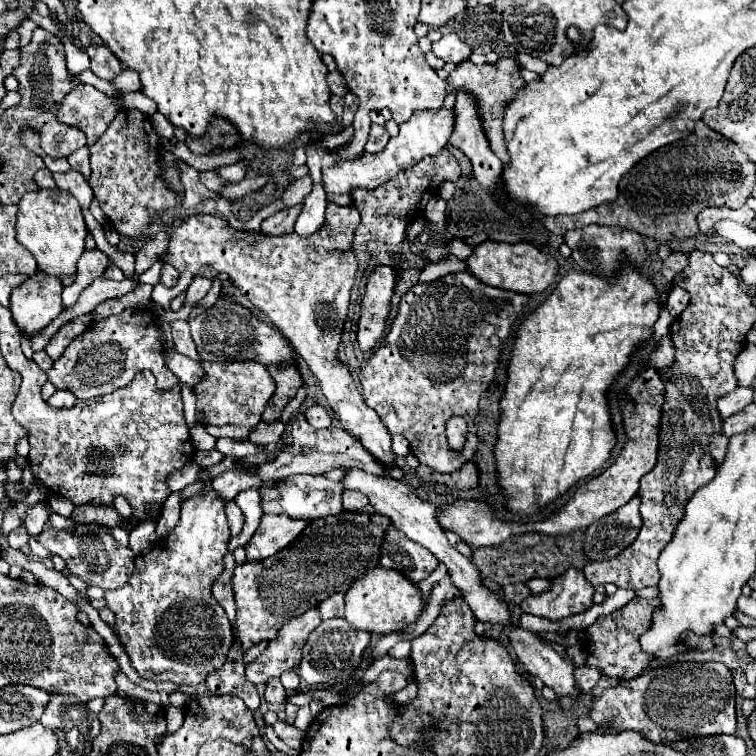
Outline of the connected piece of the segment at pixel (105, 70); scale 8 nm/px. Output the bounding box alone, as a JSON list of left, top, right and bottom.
[86,43,122,81]

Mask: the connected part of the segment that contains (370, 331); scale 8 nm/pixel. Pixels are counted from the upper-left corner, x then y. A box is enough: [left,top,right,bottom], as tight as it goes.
[358,265,394,353]

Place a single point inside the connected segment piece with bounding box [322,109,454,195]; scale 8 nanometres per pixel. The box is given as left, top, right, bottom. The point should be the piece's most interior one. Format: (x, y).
(427, 132)

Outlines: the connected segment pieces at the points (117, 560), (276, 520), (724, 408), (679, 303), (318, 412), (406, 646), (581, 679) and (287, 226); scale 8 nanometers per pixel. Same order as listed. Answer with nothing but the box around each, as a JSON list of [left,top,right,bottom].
[[38,525,134,589],[246,515,306,561],[718,387,754,419],[668,287,690,317],[304,405,332,429],[388,641,410,659],[574,663,602,691],[262,205,300,235]]

